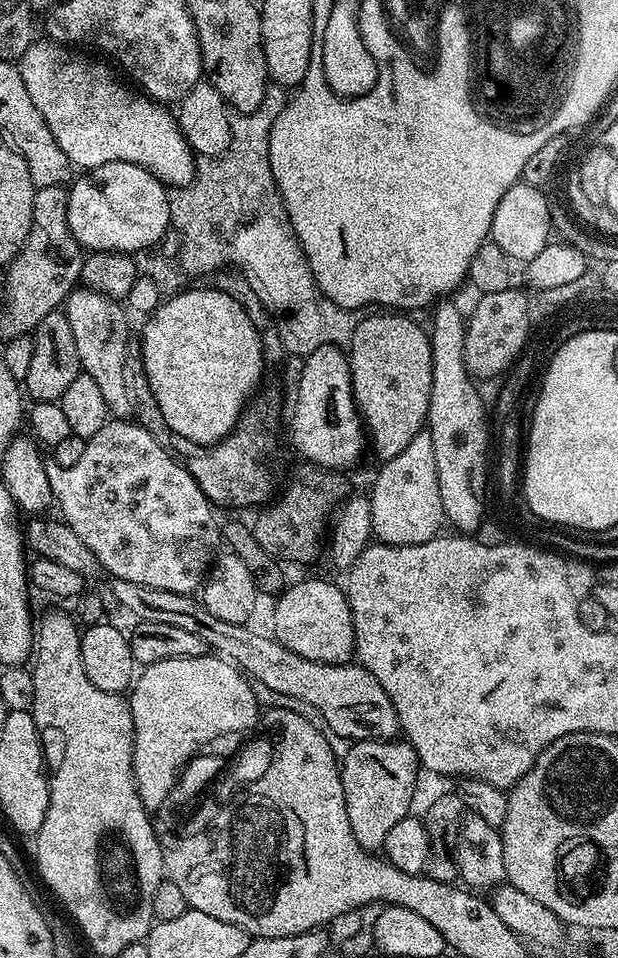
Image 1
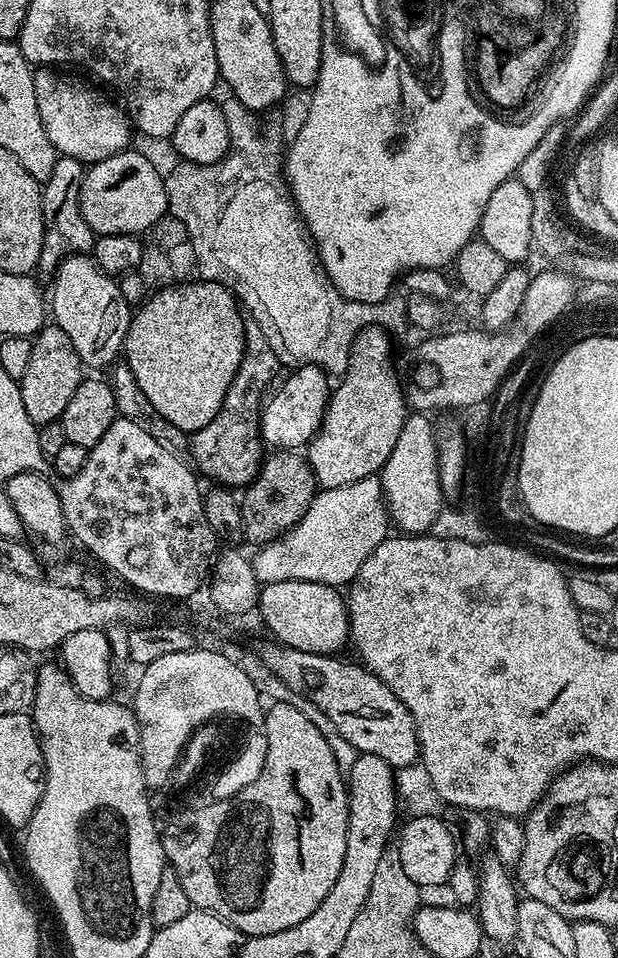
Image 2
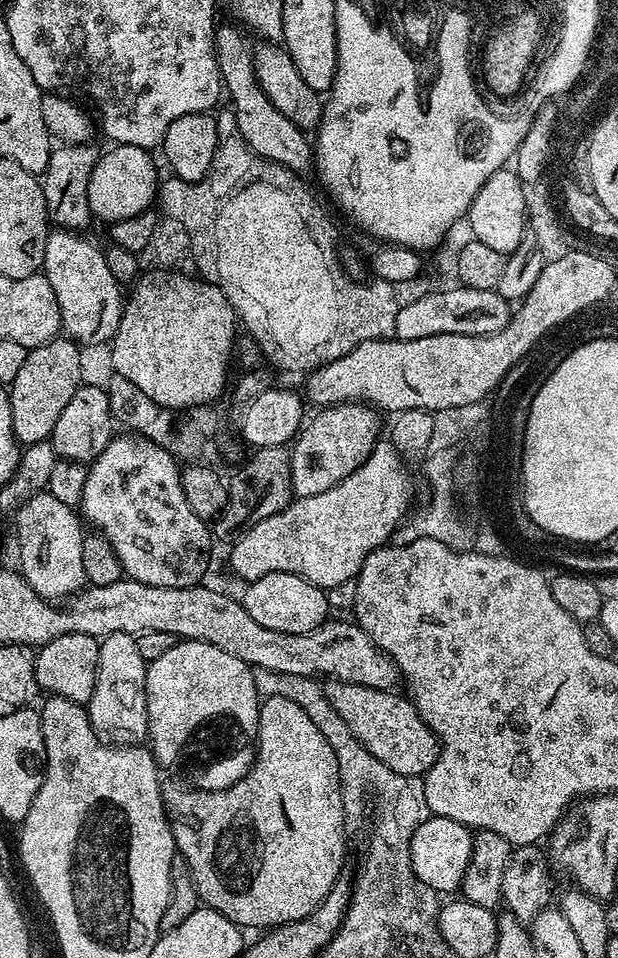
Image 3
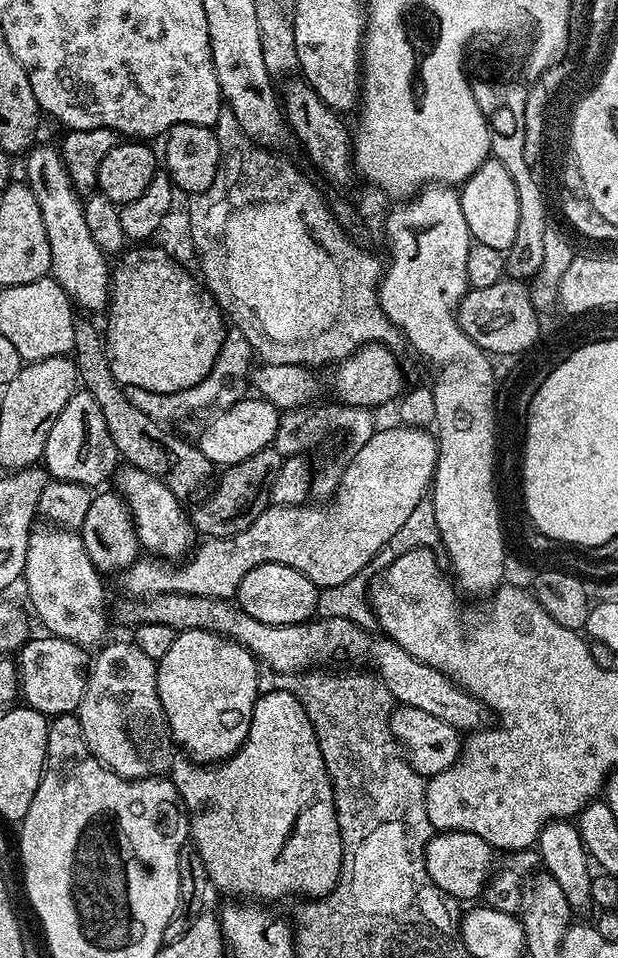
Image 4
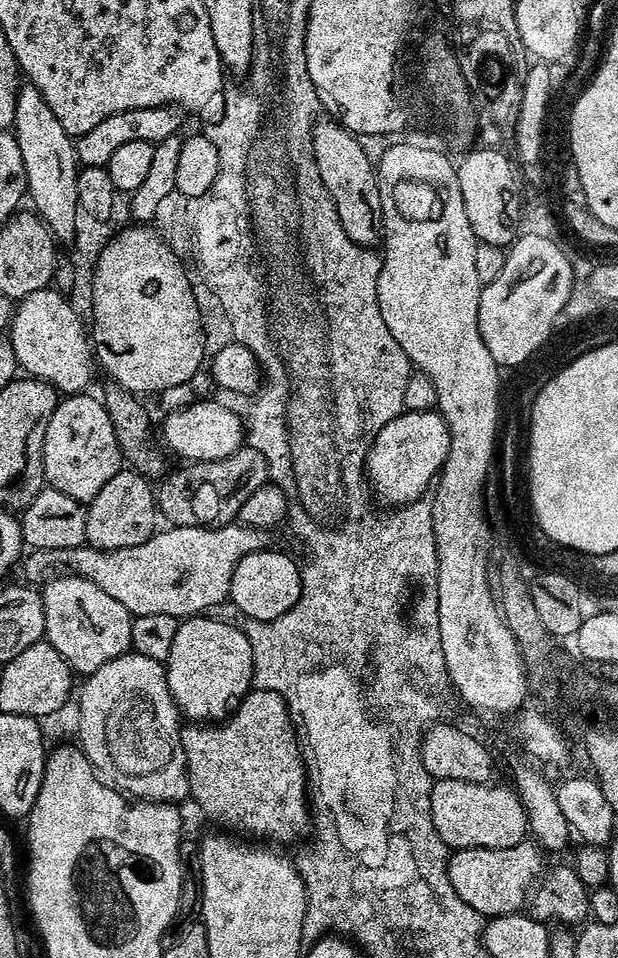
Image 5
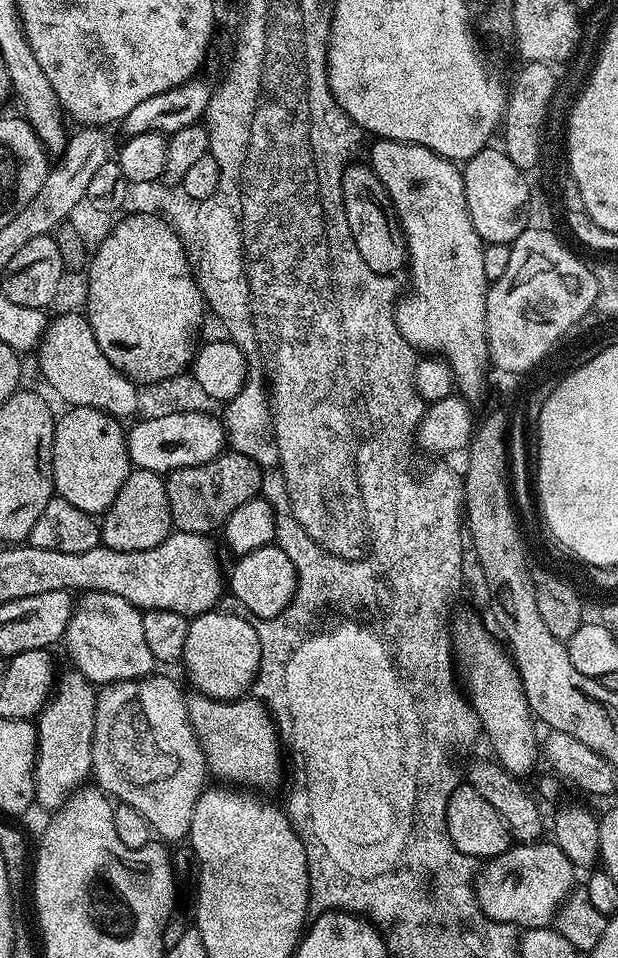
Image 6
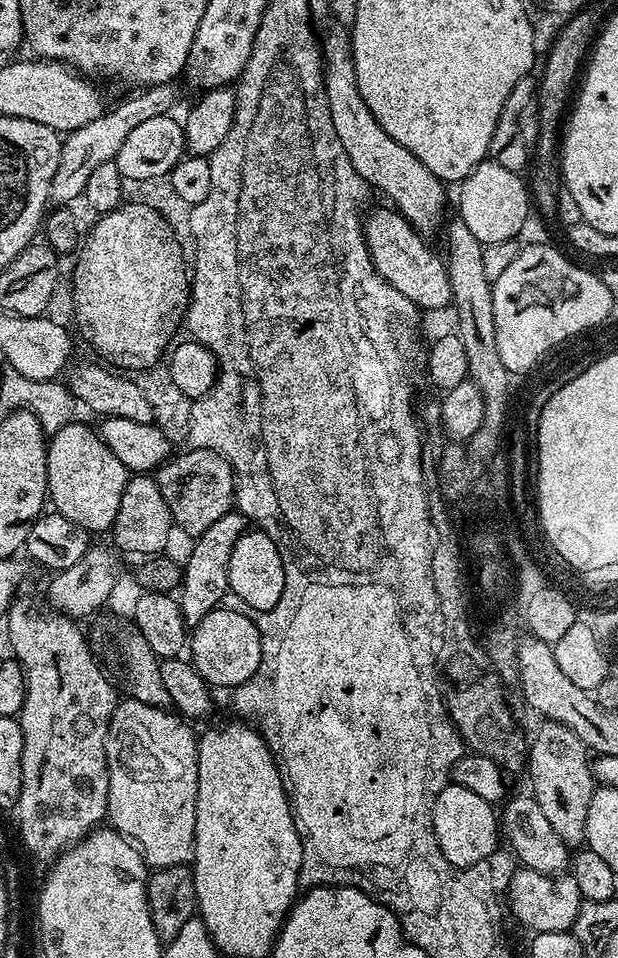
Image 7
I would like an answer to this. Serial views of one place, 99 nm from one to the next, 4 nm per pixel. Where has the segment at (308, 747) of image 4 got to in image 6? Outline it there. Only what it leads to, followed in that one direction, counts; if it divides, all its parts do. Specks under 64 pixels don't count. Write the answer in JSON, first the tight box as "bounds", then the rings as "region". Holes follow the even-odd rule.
{"bounds":[184,691,282,790],"region":[[[189,691],[184,697],[186,714],[190,718],[190,726],[200,743],[204,755],[207,771],[217,776],[220,782],[244,782],[249,780],[249,785],[260,790],[272,788],[280,780],[280,760],[282,764],[282,745],[276,730],[276,723],[268,708],[255,698],[241,698],[238,700],[215,700],[204,692]]]}

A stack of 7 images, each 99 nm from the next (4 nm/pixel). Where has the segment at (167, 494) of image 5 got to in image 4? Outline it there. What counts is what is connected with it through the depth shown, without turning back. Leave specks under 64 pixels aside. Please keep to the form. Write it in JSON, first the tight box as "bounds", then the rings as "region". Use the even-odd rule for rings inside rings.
{"bounds":[191,446,281,538],"region":[[[269,446],[242,462],[227,465],[221,471],[224,473],[221,474],[216,489],[196,509],[191,509],[192,525],[196,527],[197,533],[204,538],[219,538],[246,530],[246,526],[250,526],[258,514],[270,507],[274,478],[280,469],[281,459],[275,447]]]}

